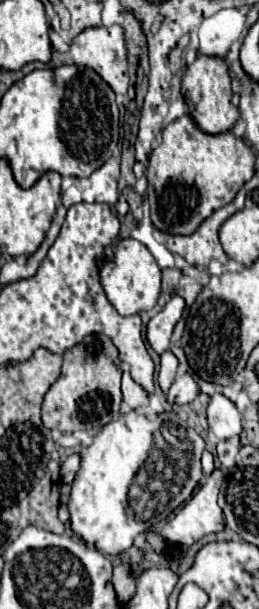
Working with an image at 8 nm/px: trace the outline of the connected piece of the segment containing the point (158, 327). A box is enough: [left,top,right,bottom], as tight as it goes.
[148,293,186,353]

